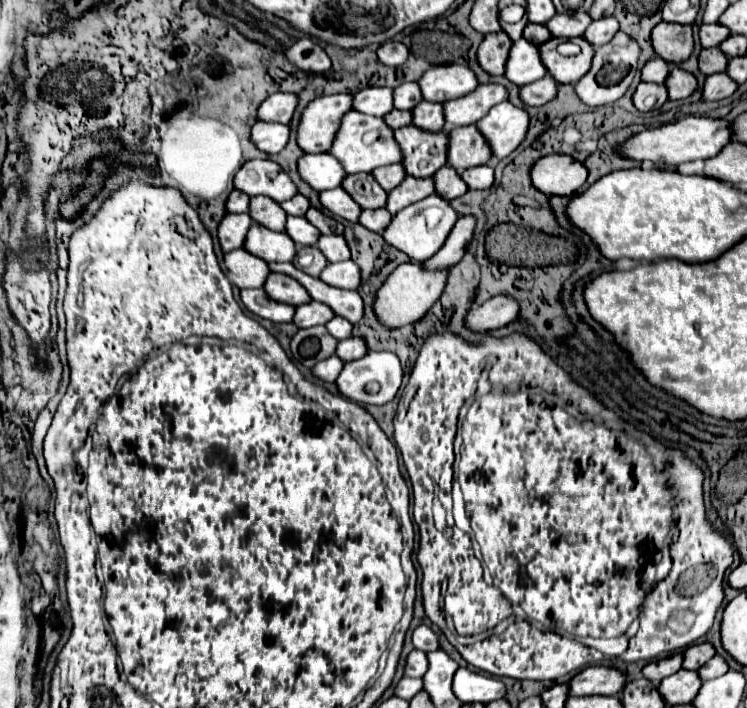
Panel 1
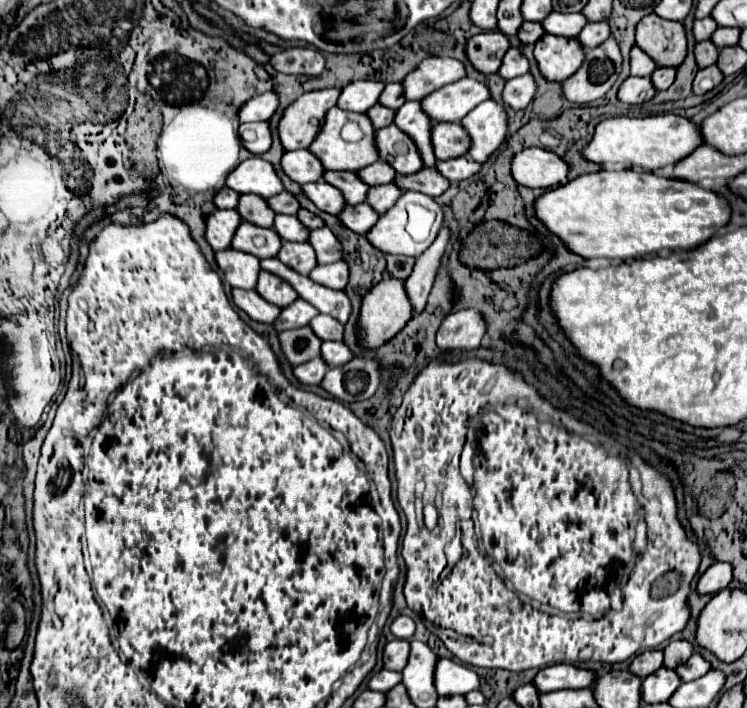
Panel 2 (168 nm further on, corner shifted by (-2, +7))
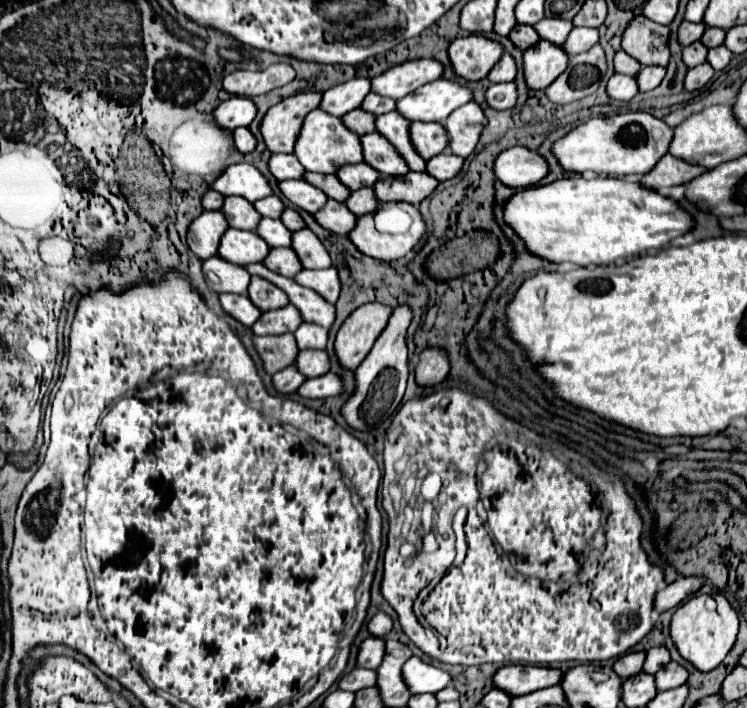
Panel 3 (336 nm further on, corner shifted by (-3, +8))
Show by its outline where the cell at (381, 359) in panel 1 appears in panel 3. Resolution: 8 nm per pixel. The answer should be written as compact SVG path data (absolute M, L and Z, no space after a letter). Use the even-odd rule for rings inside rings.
M323 374L319 378L305 380L297 388L297 394L301 398L327 398L327 396L335 396L339 392L341 392L341 378L335 374Z

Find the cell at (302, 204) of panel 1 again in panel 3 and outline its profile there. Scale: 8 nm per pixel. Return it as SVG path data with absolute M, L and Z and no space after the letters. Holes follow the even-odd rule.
M267 196L267 198L261 198L253 204L253 208L261 214L261 216L267 216L267 218L279 218L281 212L283 212L283 202L277 198L277 196Z

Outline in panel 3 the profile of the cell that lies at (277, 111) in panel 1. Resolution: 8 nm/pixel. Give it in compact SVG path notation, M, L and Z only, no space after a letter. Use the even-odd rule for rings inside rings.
M231 96L229 100L221 102L215 110L213 110L213 118L215 122L223 128L223 130L229 130L233 132L235 128L239 126L249 126L249 122L255 118L255 104L249 100L249 98L237 98L237 96Z

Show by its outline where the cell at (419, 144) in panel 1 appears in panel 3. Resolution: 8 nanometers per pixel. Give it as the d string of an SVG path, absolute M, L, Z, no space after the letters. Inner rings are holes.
M379 132L361 136L361 146L363 146L363 162L367 162L379 174L405 176L405 172L409 172L407 164Z

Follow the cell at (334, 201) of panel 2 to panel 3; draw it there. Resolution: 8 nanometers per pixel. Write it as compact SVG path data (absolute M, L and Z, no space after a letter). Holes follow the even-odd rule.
M283 180L279 182L279 190L289 202L293 202L295 206L309 214L321 210L321 206L325 206L327 202L325 192L321 192L319 188L311 186L305 180Z

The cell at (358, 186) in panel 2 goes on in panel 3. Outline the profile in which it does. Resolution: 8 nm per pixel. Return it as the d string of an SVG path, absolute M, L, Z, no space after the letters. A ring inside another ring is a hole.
M305 172L303 180L317 186L319 190L323 190L327 194L327 198L333 198L337 202L345 202L345 196L349 196L349 188L345 188L333 174L321 176L321 174L315 174L315 172Z

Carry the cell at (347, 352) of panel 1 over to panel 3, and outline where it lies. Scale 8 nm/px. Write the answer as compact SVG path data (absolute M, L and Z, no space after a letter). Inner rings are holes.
M301 350L293 362L293 366L305 378L317 378L327 374L329 370L329 356L325 350Z

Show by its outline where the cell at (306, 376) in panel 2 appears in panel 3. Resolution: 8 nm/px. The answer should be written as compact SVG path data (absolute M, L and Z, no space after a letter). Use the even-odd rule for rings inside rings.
M293 366L283 368L281 372L273 374L273 378L271 378L275 390L277 390L279 394L283 394L283 396L293 394L293 392L303 384L303 380L305 380L305 376L301 376L301 374L297 372L297 368L293 368Z

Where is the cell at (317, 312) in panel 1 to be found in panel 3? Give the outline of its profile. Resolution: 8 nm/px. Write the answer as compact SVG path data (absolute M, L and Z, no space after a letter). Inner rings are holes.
M287 304L285 308L279 308L279 310L273 310L273 312L265 312L251 326L251 332L255 336L287 334L287 332L295 332L299 328L299 324L301 324L301 314L297 312L297 308Z

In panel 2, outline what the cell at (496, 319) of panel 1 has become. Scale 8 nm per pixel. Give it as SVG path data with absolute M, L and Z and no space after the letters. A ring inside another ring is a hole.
M462 309L444 319L436 343L442 349L476 349L486 333L486 319L478 309Z

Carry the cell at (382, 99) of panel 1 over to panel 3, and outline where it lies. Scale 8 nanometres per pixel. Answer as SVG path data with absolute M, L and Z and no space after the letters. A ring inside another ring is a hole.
M353 78L323 92L319 108L331 116L343 116L361 106L361 100L371 92L367 78Z

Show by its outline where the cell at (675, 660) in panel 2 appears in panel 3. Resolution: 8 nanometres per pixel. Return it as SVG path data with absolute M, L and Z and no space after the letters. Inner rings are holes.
M665 646L661 648L651 648L645 652L645 662L643 662L643 672L645 674L655 674L669 662L669 650Z

